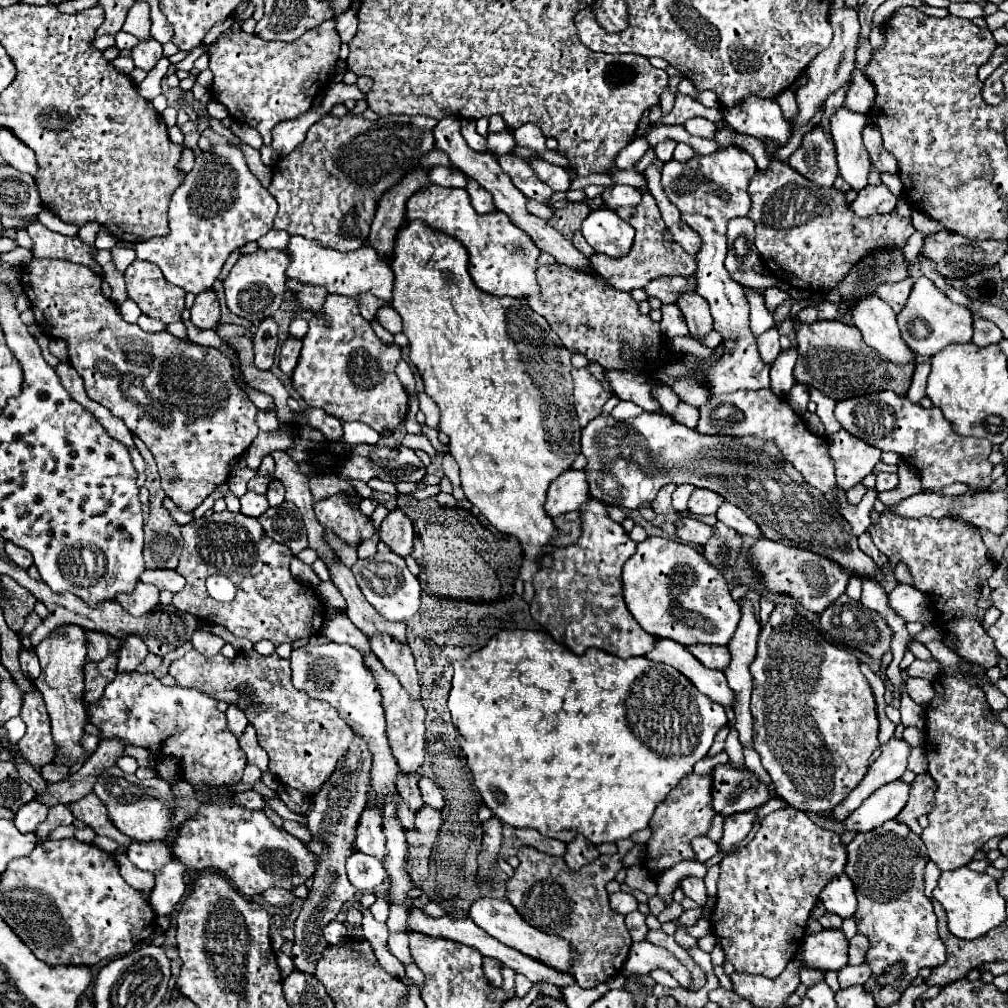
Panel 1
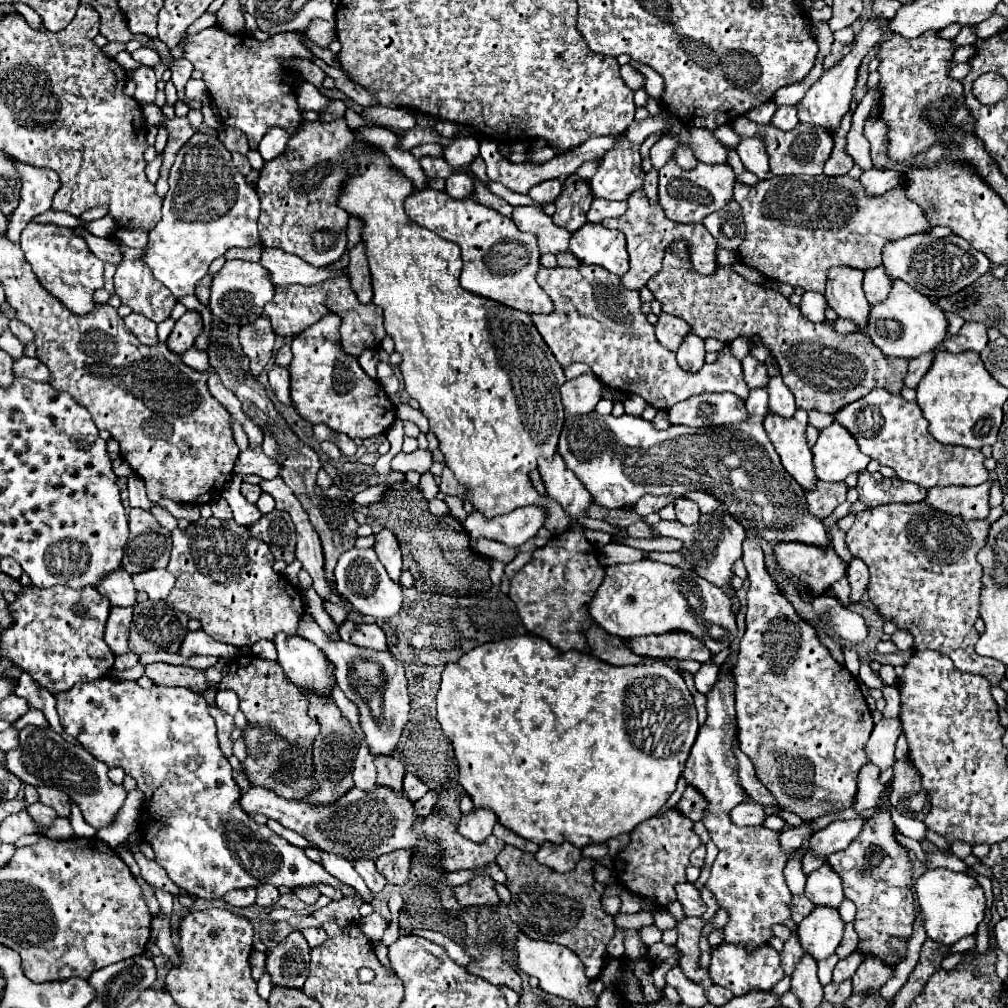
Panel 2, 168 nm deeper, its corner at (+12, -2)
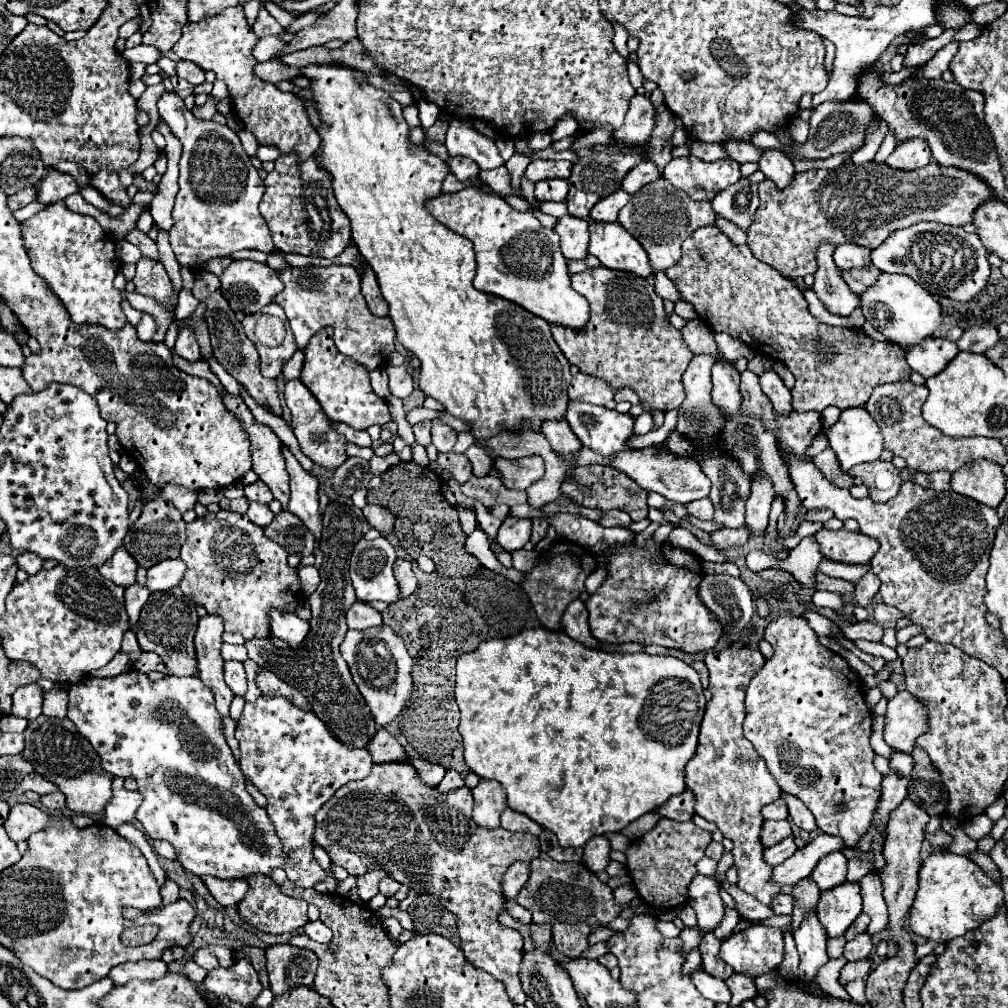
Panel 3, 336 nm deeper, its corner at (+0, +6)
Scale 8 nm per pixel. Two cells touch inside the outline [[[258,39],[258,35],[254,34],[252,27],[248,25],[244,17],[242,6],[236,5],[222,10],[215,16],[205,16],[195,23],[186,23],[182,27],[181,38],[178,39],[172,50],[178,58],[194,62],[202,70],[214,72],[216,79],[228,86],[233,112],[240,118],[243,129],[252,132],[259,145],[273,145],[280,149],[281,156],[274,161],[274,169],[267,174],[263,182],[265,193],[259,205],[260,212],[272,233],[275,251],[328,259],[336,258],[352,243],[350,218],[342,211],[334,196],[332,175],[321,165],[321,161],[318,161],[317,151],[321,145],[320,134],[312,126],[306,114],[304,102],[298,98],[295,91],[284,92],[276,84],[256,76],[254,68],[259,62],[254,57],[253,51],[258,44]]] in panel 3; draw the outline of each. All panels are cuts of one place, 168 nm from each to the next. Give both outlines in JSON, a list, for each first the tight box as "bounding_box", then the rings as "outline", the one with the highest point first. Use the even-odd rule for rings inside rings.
[{"bounding_box":[172,5,320,160],"outline":[[[236,5],[215,16],[205,16],[195,23],[186,23],[182,27],[181,38],[172,50],[178,58],[194,62],[202,70],[211,70],[217,80],[228,86],[234,114],[240,118],[243,129],[254,134],[259,145],[273,145],[280,149],[281,154],[295,152],[300,160],[307,160],[320,148],[320,134],[312,126],[304,102],[295,91],[284,92],[276,84],[256,76],[254,68],[259,62],[253,51],[258,39],[244,17],[242,6]]]},{"bounding_box":[259,152,352,259],"outline":[[[295,152],[281,154],[274,161],[274,165],[274,169],[267,174],[268,176],[263,182],[265,193],[262,201],[260,201],[259,209],[272,233],[275,251],[328,259],[336,258],[342,254],[346,247],[352,243],[350,218],[340,208],[334,196],[333,177],[321,165],[321,161],[318,161],[318,154],[313,154],[313,157],[307,160],[300,160],[299,155],[296,155]]]}]

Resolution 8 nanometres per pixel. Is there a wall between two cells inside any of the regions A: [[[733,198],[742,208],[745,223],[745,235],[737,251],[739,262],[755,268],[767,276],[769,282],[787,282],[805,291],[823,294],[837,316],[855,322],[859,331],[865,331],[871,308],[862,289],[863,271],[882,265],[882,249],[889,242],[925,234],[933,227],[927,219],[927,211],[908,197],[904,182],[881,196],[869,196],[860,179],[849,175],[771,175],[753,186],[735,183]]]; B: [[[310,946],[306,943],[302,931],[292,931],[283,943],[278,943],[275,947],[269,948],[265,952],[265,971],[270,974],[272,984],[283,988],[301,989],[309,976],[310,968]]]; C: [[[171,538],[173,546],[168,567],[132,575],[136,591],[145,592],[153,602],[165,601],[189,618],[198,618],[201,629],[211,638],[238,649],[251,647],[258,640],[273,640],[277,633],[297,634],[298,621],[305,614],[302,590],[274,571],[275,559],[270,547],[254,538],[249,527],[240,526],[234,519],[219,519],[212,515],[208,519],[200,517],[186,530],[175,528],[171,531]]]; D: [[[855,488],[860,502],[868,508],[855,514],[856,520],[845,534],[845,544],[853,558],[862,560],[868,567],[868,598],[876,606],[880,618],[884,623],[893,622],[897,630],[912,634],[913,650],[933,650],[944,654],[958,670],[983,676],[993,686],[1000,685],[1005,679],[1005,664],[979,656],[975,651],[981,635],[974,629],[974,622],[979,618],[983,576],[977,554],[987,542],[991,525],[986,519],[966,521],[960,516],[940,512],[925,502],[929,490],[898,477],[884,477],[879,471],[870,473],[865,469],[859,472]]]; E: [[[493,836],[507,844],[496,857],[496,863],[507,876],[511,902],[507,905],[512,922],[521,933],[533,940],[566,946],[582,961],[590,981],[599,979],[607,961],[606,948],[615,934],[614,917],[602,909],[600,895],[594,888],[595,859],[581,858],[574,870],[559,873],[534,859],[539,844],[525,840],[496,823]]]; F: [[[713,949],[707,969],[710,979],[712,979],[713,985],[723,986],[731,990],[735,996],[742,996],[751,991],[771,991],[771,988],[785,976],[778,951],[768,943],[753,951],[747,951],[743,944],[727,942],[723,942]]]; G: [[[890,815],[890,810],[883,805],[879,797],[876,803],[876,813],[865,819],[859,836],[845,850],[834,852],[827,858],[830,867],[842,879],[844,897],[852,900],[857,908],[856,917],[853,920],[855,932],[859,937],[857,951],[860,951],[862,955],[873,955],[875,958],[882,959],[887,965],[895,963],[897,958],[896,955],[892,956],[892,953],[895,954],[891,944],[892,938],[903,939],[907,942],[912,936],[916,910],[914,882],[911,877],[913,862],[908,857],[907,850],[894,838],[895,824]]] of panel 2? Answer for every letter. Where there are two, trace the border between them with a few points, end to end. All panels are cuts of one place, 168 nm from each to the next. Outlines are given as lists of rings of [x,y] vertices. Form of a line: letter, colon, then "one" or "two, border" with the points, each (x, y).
A: two, border (863, 270), (846, 265), (833, 266), (826, 273), (824, 294)
B: one
C: two, border (164, 569), (167, 569), (175, 578), (165, 600)
D: two, border (924, 501), (892, 502), (868, 507)
E: two, border (507, 845), (513, 845), (530, 851), (533, 854)
F: one
G: one

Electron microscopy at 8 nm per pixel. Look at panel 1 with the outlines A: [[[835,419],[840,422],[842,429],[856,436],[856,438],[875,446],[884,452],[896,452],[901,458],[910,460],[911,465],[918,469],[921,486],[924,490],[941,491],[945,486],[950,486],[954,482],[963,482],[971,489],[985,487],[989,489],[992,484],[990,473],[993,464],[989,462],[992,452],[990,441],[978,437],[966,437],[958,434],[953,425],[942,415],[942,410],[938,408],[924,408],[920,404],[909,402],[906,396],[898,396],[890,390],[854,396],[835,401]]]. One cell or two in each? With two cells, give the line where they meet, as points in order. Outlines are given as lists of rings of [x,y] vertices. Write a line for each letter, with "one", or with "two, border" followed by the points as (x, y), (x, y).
A: one

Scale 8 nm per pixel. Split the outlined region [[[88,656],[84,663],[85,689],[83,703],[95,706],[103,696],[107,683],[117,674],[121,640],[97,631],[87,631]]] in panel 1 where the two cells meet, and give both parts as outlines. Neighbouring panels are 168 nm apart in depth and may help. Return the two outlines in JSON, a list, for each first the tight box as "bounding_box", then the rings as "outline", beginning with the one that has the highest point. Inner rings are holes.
[{"bounding_box":[87,631,121,662],"outline":[[[87,631],[88,656],[87,661],[98,662],[109,657],[115,650],[121,647],[121,640],[97,631]]]},{"bounding_box":[83,650,119,706],"outline":[[[115,650],[109,657],[101,661],[84,663],[85,689],[83,703],[95,706],[95,703],[98,703],[99,699],[102,698],[107,683],[117,674],[118,656],[119,650]]]}]

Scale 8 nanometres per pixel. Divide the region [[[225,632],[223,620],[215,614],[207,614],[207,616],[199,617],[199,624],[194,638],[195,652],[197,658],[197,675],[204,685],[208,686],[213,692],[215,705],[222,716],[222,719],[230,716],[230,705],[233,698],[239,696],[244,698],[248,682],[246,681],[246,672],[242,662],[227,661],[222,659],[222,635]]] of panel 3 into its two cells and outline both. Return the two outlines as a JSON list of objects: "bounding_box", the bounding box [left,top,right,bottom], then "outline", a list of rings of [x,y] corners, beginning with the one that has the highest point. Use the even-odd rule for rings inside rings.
[{"bounding_box":[194,614,235,719],"outline":[[[215,614],[199,617],[194,638],[197,658],[197,675],[213,692],[215,705],[222,719],[230,716],[230,705],[235,698],[223,676],[224,660],[221,655],[223,620]]]},{"bounding_box":[223,660,248,698],"outline":[[[232,660],[224,662],[223,676],[234,696],[244,698],[246,689],[248,688],[248,682],[246,681],[246,672],[242,662]]]}]

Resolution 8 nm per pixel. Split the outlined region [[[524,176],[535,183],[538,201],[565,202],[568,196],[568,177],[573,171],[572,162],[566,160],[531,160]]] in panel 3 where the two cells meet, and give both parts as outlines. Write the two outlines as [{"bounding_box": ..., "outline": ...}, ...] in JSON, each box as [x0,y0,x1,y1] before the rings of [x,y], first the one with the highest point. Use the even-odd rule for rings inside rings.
[{"bounding_box":[524,160,573,183],"outline":[[[531,160],[524,176],[533,183],[553,178],[568,179],[573,171],[572,162],[566,160]]]},{"bounding_box":[535,178,568,202],"outline":[[[553,178],[535,183],[535,196],[541,202],[565,202],[568,191],[568,181],[563,178]]]}]

